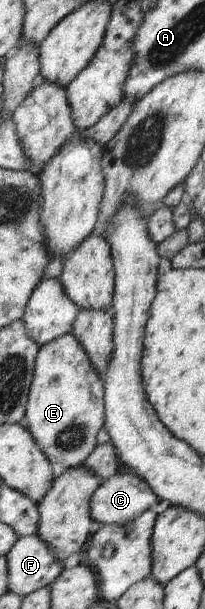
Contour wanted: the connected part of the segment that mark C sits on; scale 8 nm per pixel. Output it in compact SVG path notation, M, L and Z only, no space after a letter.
M116 474L94 492L90 517L100 524L112 525L135 520L160 502L150 486L138 476Z

